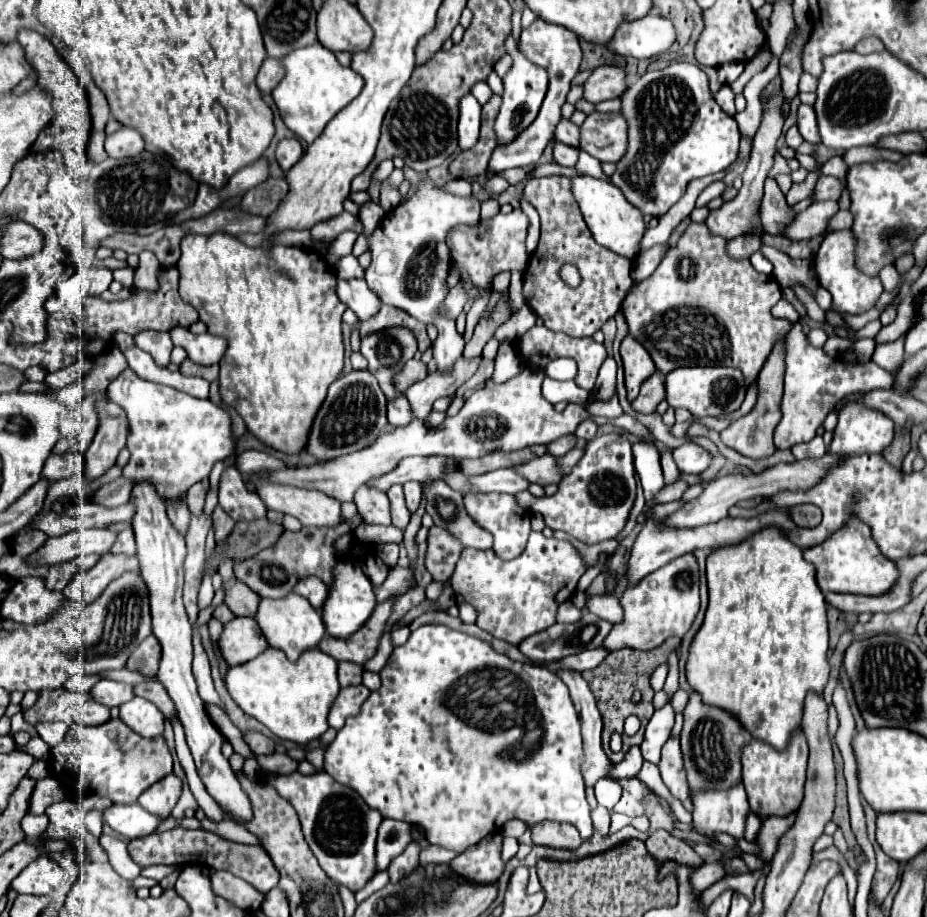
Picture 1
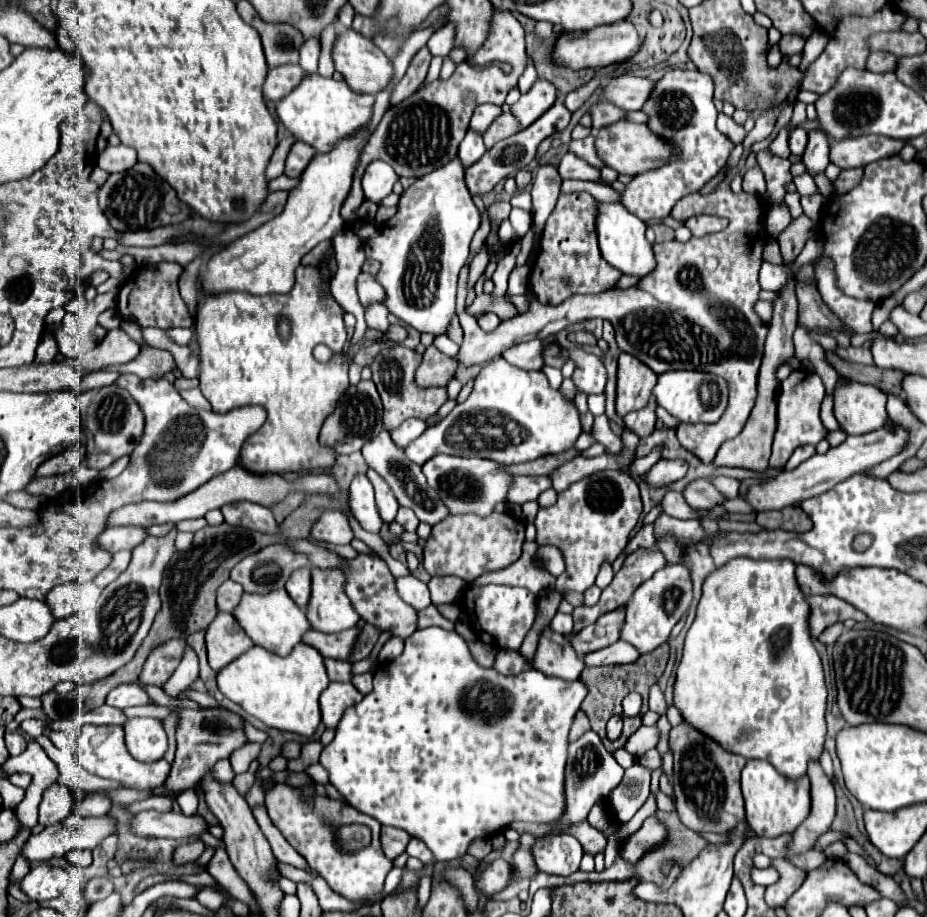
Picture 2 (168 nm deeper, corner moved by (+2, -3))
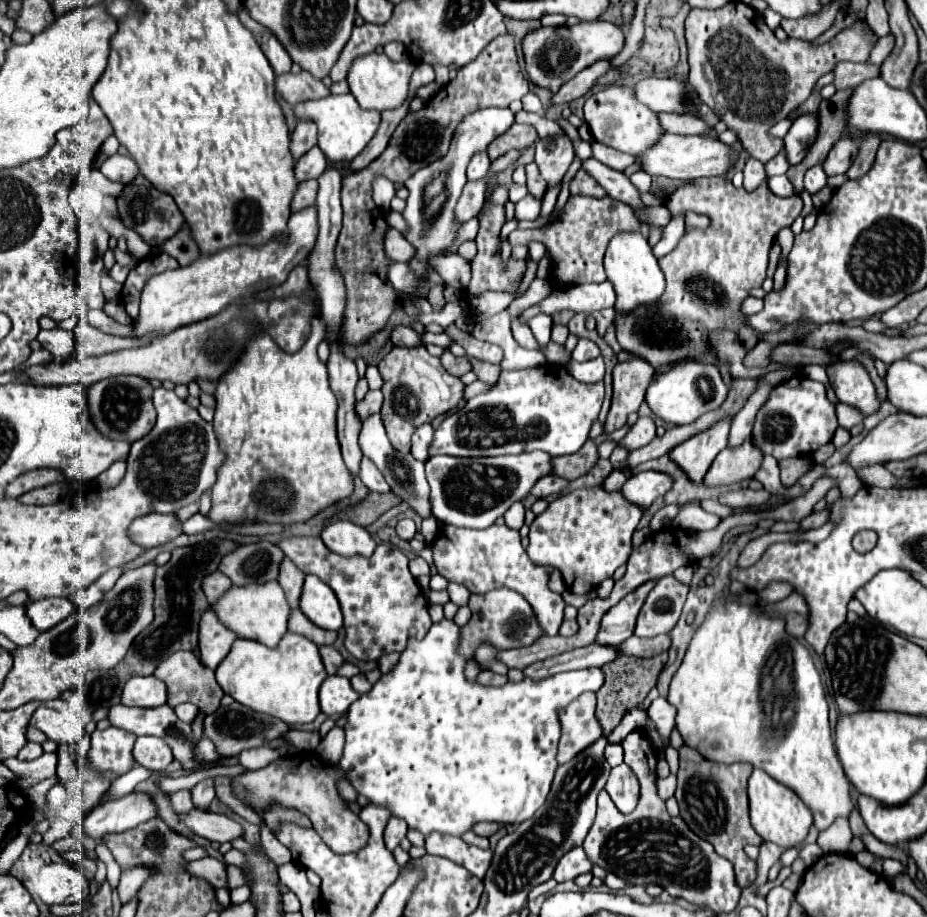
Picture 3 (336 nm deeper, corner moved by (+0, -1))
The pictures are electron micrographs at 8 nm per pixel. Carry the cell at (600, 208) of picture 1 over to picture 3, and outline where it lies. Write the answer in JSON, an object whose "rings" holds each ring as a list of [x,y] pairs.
{"rings":[[[640,231],[616,233],[608,243],[604,267],[616,289],[616,311],[632,311],[632,307],[638,307],[640,303],[654,303],[664,293],[664,273],[660,271],[658,259],[654,257],[648,239]]]}

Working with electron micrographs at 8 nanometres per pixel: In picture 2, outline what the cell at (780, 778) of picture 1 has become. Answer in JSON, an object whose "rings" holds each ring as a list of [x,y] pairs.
{"rings":[[[748,761],[742,771],[742,793],[746,801],[746,821],[762,837],[778,837],[794,833],[794,829],[810,815],[810,783],[808,777],[790,781],[780,775],[768,761]]]}

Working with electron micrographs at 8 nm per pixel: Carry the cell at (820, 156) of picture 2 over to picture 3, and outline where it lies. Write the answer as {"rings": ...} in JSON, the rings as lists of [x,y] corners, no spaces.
{"rings":[[[814,165],[806,171],[804,175],[804,187],[808,189],[810,195],[814,195],[816,191],[820,191],[826,185],[826,173],[822,169],[822,165]]]}

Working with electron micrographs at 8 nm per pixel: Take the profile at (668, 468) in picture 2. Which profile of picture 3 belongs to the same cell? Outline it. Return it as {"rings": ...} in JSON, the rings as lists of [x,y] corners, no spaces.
{"rings":[[[642,471],[632,475],[622,491],[632,499],[632,503],[640,503],[640,507],[650,507],[656,497],[662,497],[672,487],[672,477],[660,471]]]}

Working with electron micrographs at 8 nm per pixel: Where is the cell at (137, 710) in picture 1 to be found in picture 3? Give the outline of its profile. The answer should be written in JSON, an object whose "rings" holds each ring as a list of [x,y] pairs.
{"rings":[[[138,737],[134,745],[134,759],[138,765],[154,771],[164,771],[172,761],[172,749],[160,737]]]}

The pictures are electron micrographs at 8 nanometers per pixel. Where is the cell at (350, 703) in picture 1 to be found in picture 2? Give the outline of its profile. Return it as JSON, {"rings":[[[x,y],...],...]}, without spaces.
{"rings":[[[330,683],[320,695],[322,723],[326,727],[336,727],[342,719],[342,713],[358,701],[362,701],[362,695],[352,683]]]}

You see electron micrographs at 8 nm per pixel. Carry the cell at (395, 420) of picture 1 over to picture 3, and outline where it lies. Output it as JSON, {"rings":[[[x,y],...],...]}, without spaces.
{"rings":[[[424,423],[422,427],[418,427],[412,435],[412,455],[420,461],[426,461],[428,459],[428,443],[432,441],[432,425],[430,423]]]}

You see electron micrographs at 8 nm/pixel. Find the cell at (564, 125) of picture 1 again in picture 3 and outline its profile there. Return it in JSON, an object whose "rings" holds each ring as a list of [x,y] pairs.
{"rings":[[[598,141],[592,143],[592,155],[594,155],[600,163],[608,165],[610,169],[618,169],[618,171],[624,171],[628,165],[634,163],[634,157],[630,157],[630,155],[626,155],[626,153],[620,153],[620,151],[612,149],[612,147],[604,147],[604,145],[598,143]]]}

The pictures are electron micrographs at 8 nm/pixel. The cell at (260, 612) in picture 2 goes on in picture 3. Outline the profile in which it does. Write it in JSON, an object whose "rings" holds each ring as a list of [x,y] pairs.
{"rings":[[[278,581],[264,583],[264,585],[252,583],[252,587],[234,585],[232,591],[228,591],[228,595],[224,595],[224,599],[220,599],[220,603],[216,603],[214,611],[220,613],[220,619],[224,625],[228,625],[228,629],[236,631],[244,639],[252,639],[252,641],[264,643],[268,647],[276,647],[280,643],[280,639],[284,637],[284,633],[288,631],[290,605],[288,605],[286,595],[284,595],[282,587],[278,585]]]}

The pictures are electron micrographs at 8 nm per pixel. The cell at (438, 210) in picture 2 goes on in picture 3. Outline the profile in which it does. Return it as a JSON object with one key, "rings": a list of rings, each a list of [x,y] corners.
{"rings":[[[488,107],[488,109],[480,109],[474,111],[472,115],[464,117],[462,123],[456,129],[456,135],[452,139],[450,151],[430,163],[428,167],[416,171],[404,185],[410,191],[408,199],[406,199],[406,209],[402,211],[402,217],[408,225],[408,231],[404,233],[404,239],[416,249],[416,255],[408,261],[408,267],[412,269],[414,275],[418,275],[422,281],[428,281],[428,269],[436,271],[430,263],[430,259],[434,255],[444,255],[452,243],[458,237],[458,231],[462,227],[462,223],[456,219],[456,203],[462,195],[462,189],[466,185],[466,167],[468,167],[468,159],[476,153],[476,151],[486,151],[488,143],[492,139],[496,139],[496,135],[500,135],[500,131],[506,131],[510,125],[514,123],[514,113],[510,109],[498,109],[498,107]]]}

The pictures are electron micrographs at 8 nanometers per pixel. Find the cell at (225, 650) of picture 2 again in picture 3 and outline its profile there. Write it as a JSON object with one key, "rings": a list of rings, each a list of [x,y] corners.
{"rings":[[[208,609],[202,615],[198,647],[202,653],[202,663],[206,667],[216,669],[224,661],[224,657],[230,653],[232,643],[236,639],[238,639],[238,635],[232,629],[228,629],[212,609]]]}

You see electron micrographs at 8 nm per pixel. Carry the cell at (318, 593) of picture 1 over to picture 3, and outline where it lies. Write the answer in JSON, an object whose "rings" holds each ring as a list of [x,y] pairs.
{"rings":[[[286,557],[282,567],[280,567],[280,575],[278,575],[278,583],[282,585],[284,593],[286,593],[286,599],[288,599],[288,605],[292,609],[298,607],[300,603],[300,595],[302,595],[302,587],[304,587],[304,573]]]}

